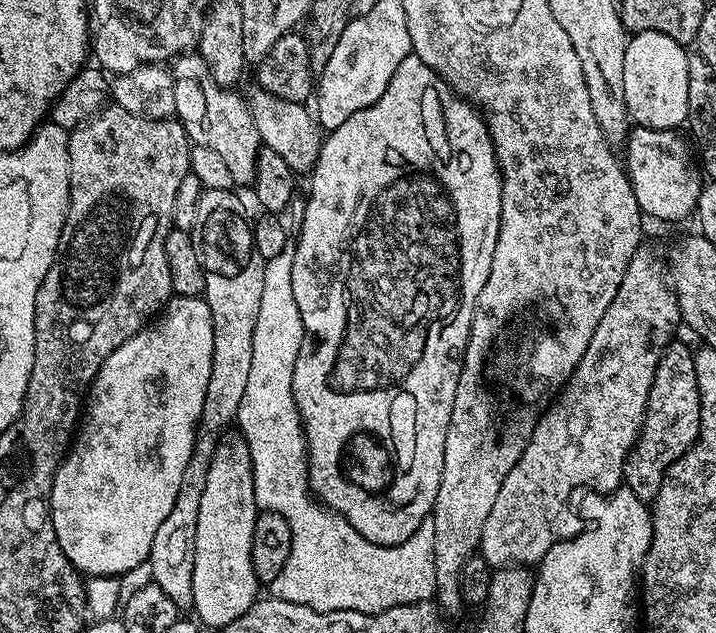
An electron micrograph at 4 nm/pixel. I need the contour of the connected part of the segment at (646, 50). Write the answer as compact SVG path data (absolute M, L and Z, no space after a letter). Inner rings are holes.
M638 32L626 46L622 73L629 117L642 128L679 129L688 118L688 54L685 45L666 34Z

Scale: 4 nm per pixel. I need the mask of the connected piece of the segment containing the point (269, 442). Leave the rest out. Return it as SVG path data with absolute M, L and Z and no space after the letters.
M287 250L278 254L277 257L267 260L264 266L262 306L258 306L258 323L254 326L254 359L250 362L250 379L246 381L246 394L242 394L242 402L238 406L234 421L235 427L240 427L237 428L239 435L243 436L246 446L250 450L250 462L254 470L254 498L256 499L257 509L260 512L277 512L278 514L282 514L282 518L286 518L286 522L290 522L290 534L292 535L290 558L286 558L286 566L282 566L282 574L278 574L278 578L274 578L274 582L270 586L271 595L277 600L294 602L298 606L310 606L319 612L337 612L338 610L385 612L394 606L432 600L436 595L436 575L434 574L434 522L431 518L424 520L422 526L418 526L418 530L414 530L414 534L410 534L410 538L406 538L406 542L395 544L394 546L375 544L366 538L362 538L362 534L358 534L358 530L354 530L354 526L350 526L350 522L346 518L342 518L333 508L324 507L312 495L312 489L308 487L308 439L304 436L304 423L300 420L300 411L294 402L294 390L292 389L294 366L300 353L300 347L303 344L304 327L302 326L302 318L298 314L298 302L294 302L292 252Z

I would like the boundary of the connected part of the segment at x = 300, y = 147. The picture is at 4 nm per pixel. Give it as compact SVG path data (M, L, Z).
M252 86L252 89L246 92L246 99L250 114L254 118L254 126L260 135L261 145L274 150L274 154L280 155L292 172L311 173L318 162L320 148L324 144L325 137L313 109L304 104L286 102L282 98L271 96L269 92L258 86Z

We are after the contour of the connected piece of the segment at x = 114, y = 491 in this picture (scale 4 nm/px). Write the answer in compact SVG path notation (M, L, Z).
M173 295L162 311L140 331L133 334L98 370L92 379L92 387L88 390L86 403L82 408L82 419L78 424L78 431L52 479L52 493L50 494L50 510L52 511L52 525L56 541L66 558L77 572L88 578L98 576L123 577L123 572L132 572L141 563L147 561L150 550L154 546L154 534L158 534L158 526L166 522L166 514L174 510L174 498L178 498L178 486L182 486L182 474L186 470L186 462L190 462L190 454L194 450L196 441L196 427L202 414L202 404L206 402L206 386L210 382L210 366L214 354L214 322L210 314L208 301L199 296Z

